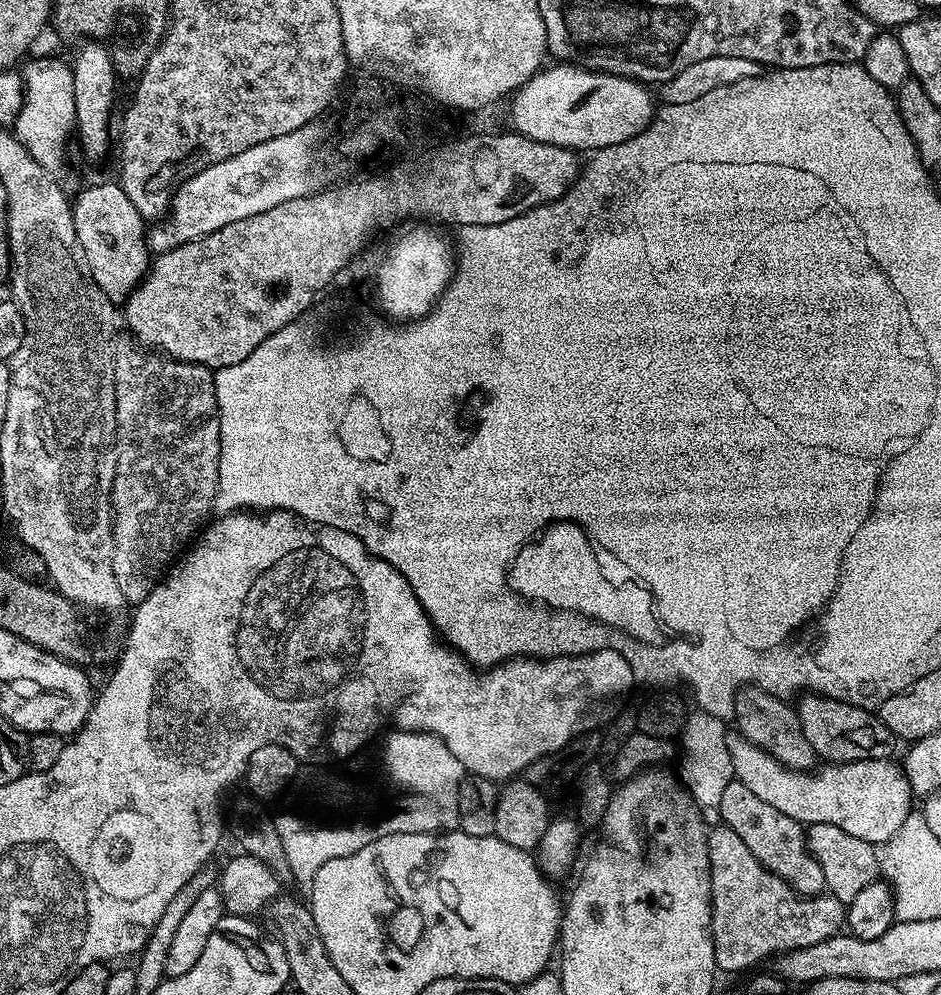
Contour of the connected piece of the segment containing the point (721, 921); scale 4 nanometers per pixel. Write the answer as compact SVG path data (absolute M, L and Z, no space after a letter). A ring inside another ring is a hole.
M717 826L715 829L714 827L709 831L708 833L708 853L710 854L710 878L712 879L712 937L714 938L714 958L716 959L716 966L717 969L721 973L724 972L744 972L747 970L747 968L755 969L757 966L755 964L760 964L763 962L763 960L771 961L773 958L780 955L782 952L793 952L794 950L798 950L799 948L805 948L806 946L814 946L814 942L822 942L823 940L829 940L831 936L837 935L845 927L846 924L846 905L839 900L834 895L831 894L821 894L819 896L814 896L811 898L805 898L800 895L800 893L795 892L790 885L785 882L782 878L778 878L774 873L772 873L770 870L766 870L763 866L760 864L760 860L758 858L754 858L754 854L750 854L750 846L746 846L746 842L742 842L742 838L738 838L738 834L734 834L734 830L730 830L729 828L723 827L723 826Z

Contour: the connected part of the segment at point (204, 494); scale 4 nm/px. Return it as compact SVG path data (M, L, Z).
M136 346L131 347L125 347L119 355L117 372L119 393L116 397L116 473L112 483L112 549L114 578L118 582L118 587L122 589L122 598L129 605L135 606L142 603L156 589L158 581L167 573L173 561L189 547L190 541L201 531L202 525L209 519L208 511L210 513L213 511L220 461L220 411L216 409L213 369L202 364L191 364L185 360L174 360L171 356L157 354L152 350L144 351Z

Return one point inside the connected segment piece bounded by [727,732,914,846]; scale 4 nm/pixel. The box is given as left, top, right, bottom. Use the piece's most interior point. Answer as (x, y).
(871, 799)

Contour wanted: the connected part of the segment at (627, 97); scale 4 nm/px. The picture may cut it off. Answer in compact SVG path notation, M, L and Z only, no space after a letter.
M556 62L553 65L553 68L545 67L537 72L521 88L511 93L511 127L520 135L548 144L548 128L554 128L554 146L573 149L578 144L582 150L587 150L592 140L620 140L622 134L636 132L640 124L650 121L649 112L653 110L654 103L648 93L651 91L641 81L629 80L626 76L615 76L609 72L593 72L590 68L579 68L577 64Z

